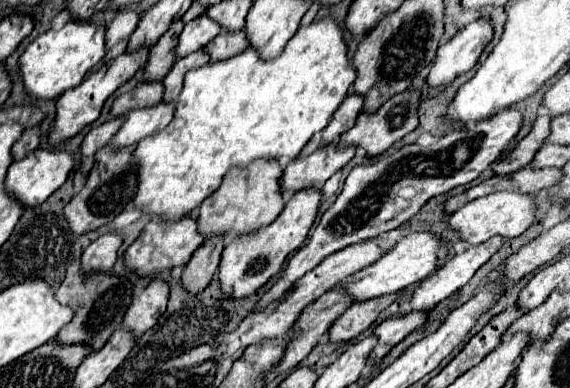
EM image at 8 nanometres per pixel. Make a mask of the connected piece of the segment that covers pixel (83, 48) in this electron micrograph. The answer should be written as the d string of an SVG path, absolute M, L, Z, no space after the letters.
M69 21L63 29L59 31L47 31L43 35L39 35L33 43L29 43L29 47L25 49L25 53L19 57L19 77L23 79L25 91L35 97L35 99L55 99L59 97L63 91L77 87L85 73L95 67L105 55L105 27L103 25L93 25L93 23L81 23L81 21Z

